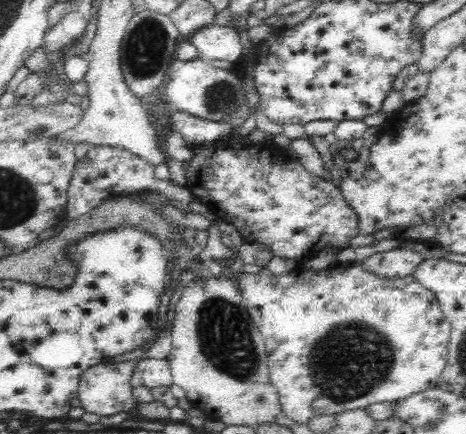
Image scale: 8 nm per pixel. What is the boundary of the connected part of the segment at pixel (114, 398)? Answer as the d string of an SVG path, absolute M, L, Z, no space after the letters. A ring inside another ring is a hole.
M136 360L126 362L98 362L87 368L79 378L78 395L82 403L81 407L86 413L94 413L100 416L112 416L121 412L128 413L138 406L133 396L133 387L130 384L132 368L136 367Z

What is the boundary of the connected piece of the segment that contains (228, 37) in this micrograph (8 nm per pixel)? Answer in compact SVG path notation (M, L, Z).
M206 25L190 34L187 41L197 49L200 58L208 61L227 60L233 63L242 58L239 32L235 32L232 26Z

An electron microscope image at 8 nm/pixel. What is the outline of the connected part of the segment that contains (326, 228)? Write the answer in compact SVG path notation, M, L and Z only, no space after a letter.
M220 138L200 146L190 146L190 149L190 160L181 165L186 178L184 187L194 199L208 206L217 220L232 224L243 242L262 244L272 251L272 256L303 263L328 247L338 250L352 247L351 240L360 235L357 212L348 204L340 189L333 182L310 174L302 163L274 143L251 143L234 150L227 138Z

